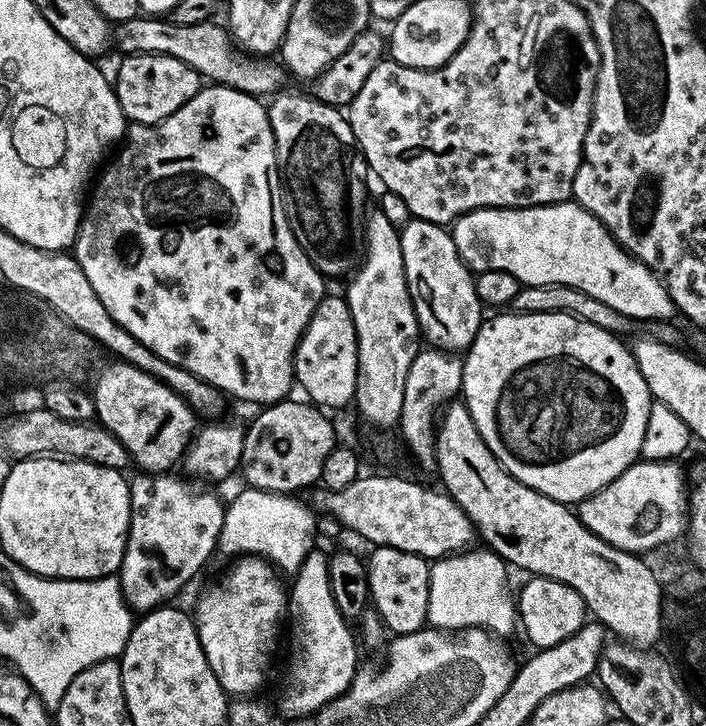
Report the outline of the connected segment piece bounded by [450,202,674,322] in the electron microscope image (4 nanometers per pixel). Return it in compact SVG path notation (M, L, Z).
M575 202L537 208L479 208L452 221L450 231L462 262L473 273L506 270L522 286L571 286L636 322L668 320L674 312L664 281L624 249L590 210Z

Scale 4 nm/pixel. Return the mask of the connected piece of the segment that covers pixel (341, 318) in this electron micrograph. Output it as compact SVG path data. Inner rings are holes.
M325 295L314 310L302 338L296 343L294 380L304 387L303 395L321 409L344 408L356 398L358 342L350 306L343 295Z

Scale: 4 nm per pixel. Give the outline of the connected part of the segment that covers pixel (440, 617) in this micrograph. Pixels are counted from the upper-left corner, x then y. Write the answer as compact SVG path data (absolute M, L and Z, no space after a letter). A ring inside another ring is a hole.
M480 546L477 552L472 551L445 556L431 565L428 624L441 630L482 628L505 638L518 628L518 608L513 593L512 596L508 593L509 569L504 559L487 547Z

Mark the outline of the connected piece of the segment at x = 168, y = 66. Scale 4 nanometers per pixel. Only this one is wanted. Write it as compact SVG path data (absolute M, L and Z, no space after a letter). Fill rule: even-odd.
M138 53L125 55L120 61L120 69L114 76L116 97L125 117L132 124L160 124L174 110L186 106L194 94L202 87L202 77L184 61L165 56L162 53Z

